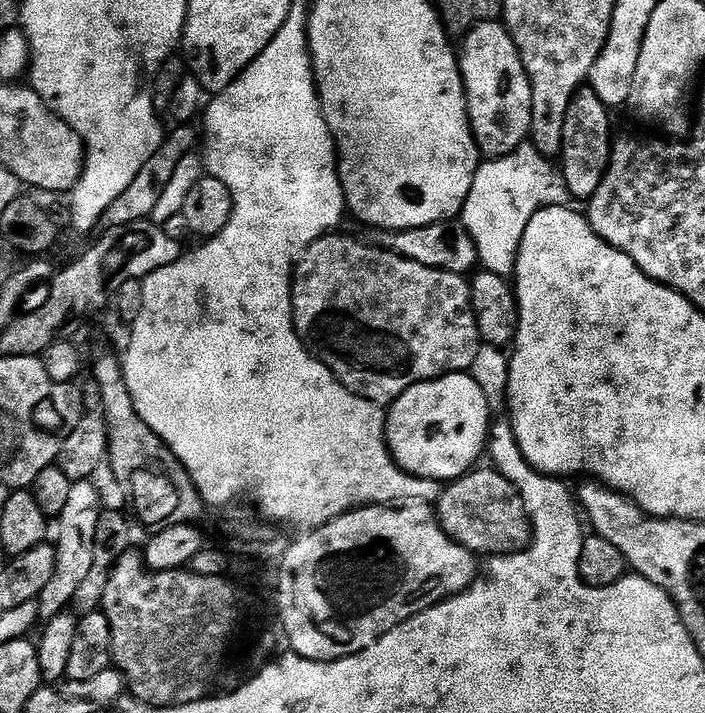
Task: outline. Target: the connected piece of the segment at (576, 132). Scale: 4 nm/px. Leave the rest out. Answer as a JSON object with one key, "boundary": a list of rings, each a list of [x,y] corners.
{"boundary":[[[582,86],[574,94],[570,106],[566,110],[566,126],[564,127],[564,147],[560,150],[558,163],[564,167],[564,184],[568,187],[568,192],[576,200],[587,202],[592,199],[592,195],[602,186],[602,178],[608,169],[608,163],[612,161],[612,145],[614,135],[612,136],[612,120],[610,109],[594,94],[590,86]]]}

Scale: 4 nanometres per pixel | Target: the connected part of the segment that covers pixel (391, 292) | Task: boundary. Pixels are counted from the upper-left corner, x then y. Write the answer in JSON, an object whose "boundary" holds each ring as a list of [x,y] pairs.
{"boundary":[[[329,234],[323,236],[320,240],[315,240],[307,250],[305,250],[304,255],[301,256],[299,264],[296,265],[294,269],[294,275],[292,277],[292,325],[296,328],[297,334],[300,335],[301,342],[304,343],[305,348],[308,349],[312,355],[320,359],[322,363],[328,367],[334,375],[336,375],[344,385],[346,385],[351,392],[358,394],[362,398],[366,398],[370,402],[379,404],[381,406],[391,405],[392,401],[398,399],[402,393],[406,390],[410,390],[410,386],[415,384],[421,384],[423,380],[437,380],[439,376],[449,376],[452,372],[468,372],[471,363],[474,362],[475,354],[477,354],[481,346],[480,331],[476,325],[476,315],[472,312],[472,290],[469,281],[465,279],[464,276],[459,276],[453,272],[447,272],[445,268],[431,268],[430,266],[422,266],[422,262],[414,262],[413,260],[407,260],[402,258],[398,254],[389,252],[387,248],[381,248],[371,242],[365,242],[363,244],[360,240],[355,240],[352,236],[336,236],[340,234]]]}

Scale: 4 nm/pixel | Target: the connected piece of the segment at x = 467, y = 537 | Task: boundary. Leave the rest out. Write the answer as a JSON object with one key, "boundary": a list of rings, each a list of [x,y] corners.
{"boundary":[[[487,467],[467,472],[441,491],[434,504],[436,519],[448,537],[473,554],[485,552],[485,557],[491,558],[521,552],[532,539],[532,526],[520,491],[495,467]]]}

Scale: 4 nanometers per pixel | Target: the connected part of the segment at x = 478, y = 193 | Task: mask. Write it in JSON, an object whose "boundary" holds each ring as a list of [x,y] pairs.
{"boundary":[[[525,142],[510,154],[485,159],[474,174],[474,186],[470,186],[470,194],[464,203],[462,223],[470,238],[474,238],[474,246],[478,250],[478,264],[483,271],[505,278],[515,273],[516,255],[520,249],[522,234],[526,234],[530,218],[534,218],[537,210],[545,207],[547,200],[544,199],[552,188],[552,168],[548,164],[551,164],[549,157],[543,156],[530,142]]]}

